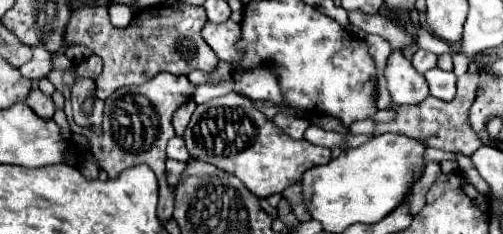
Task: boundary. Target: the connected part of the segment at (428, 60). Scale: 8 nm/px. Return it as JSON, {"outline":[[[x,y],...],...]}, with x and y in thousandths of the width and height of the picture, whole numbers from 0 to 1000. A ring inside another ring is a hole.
{"outline":[[[833,209],[833,218],[821,235],[821,286],[825,286],[833,312],[845,312],[845,303],[861,295],[865,278],[869,278],[869,235],[857,226],[857,218]]]}

